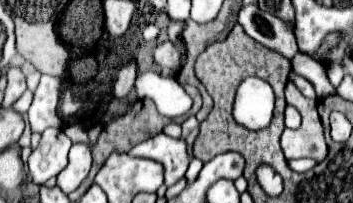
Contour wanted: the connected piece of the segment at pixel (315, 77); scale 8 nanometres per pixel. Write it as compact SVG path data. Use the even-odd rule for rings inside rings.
M299 52L293 58L293 70L295 70L295 74L307 78L315 86L319 98L329 96L329 94L335 92L335 88L327 82L327 74L325 74L325 64L323 62L317 62L317 60L309 58L307 54Z

